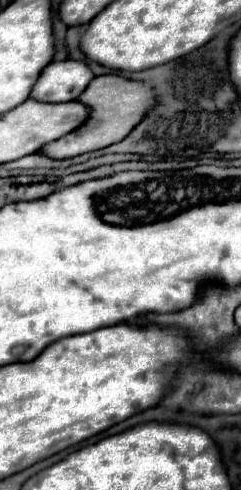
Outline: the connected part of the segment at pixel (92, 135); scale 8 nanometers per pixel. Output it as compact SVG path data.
M102 75L102 77L94 77L76 101L90 107L88 119L78 129L66 133L58 141L46 143L38 151L44 157L68 159L68 157L104 149L112 143L122 141L136 127L136 121L140 121L140 117L144 117L144 113L148 113L148 105L152 105L152 93L148 93L148 87L140 81L130 81L120 75Z

